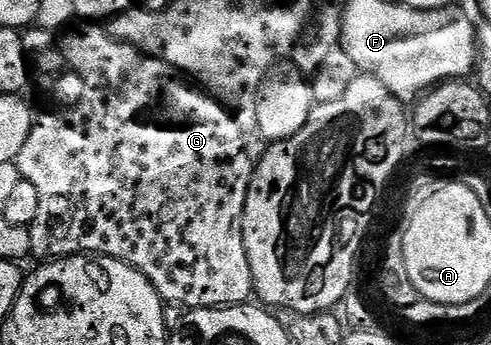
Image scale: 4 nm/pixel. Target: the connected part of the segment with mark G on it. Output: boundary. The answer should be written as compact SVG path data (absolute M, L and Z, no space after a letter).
M79 22L68 27L61 36L63 59L70 71L81 74L85 78L89 92L90 103L100 104L107 112L87 112L83 110L67 110L63 116L39 116L31 127L28 141L21 150L17 161L18 175L22 179L33 182L37 194L41 194L41 214L37 214L37 222L31 225L31 252L34 255L62 260L65 256L108 256L114 260L133 266L157 290L164 305L178 306L183 310L196 308L234 308L237 304L248 303L252 299L255 287L253 274L249 266L249 258L245 250L243 237L243 215L245 202L251 185L253 171L253 156L247 153L243 145L243 132L234 120L232 113L224 108L213 96L198 87L192 86L186 79L180 78L175 69L170 68L163 60L147 56L139 52L132 44L122 44L107 33L106 27L99 22Z

